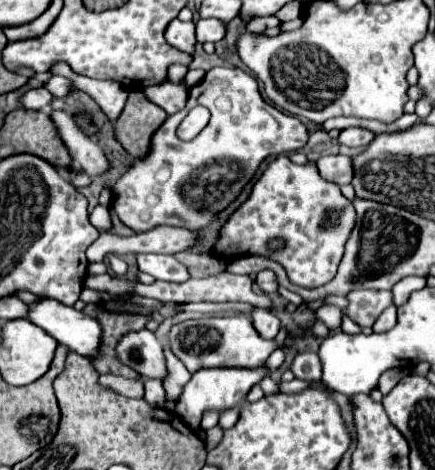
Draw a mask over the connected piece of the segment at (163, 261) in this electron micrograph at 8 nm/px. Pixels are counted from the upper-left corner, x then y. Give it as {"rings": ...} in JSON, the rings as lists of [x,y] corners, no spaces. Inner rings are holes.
{"rings":[[[138,254],[138,268],[140,272],[146,272],[154,276],[156,280],[166,282],[184,282],[188,280],[188,270],[184,264],[180,264],[174,256],[164,254]]]}

